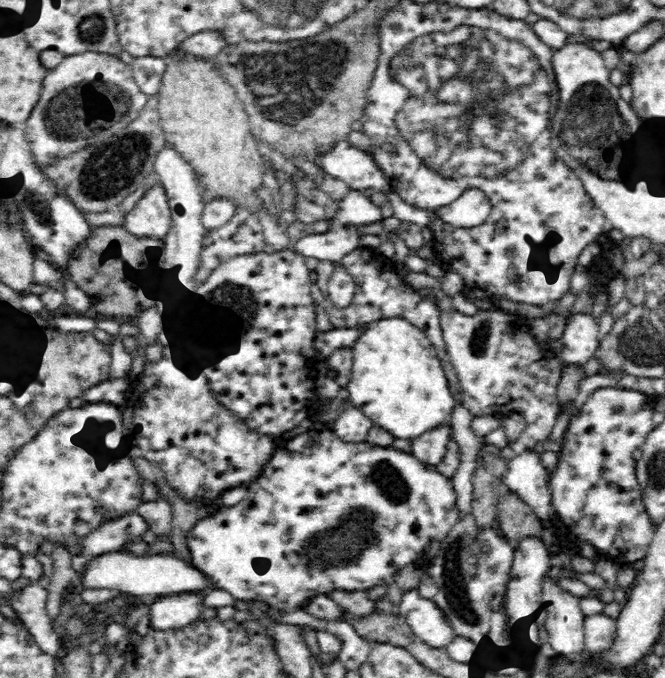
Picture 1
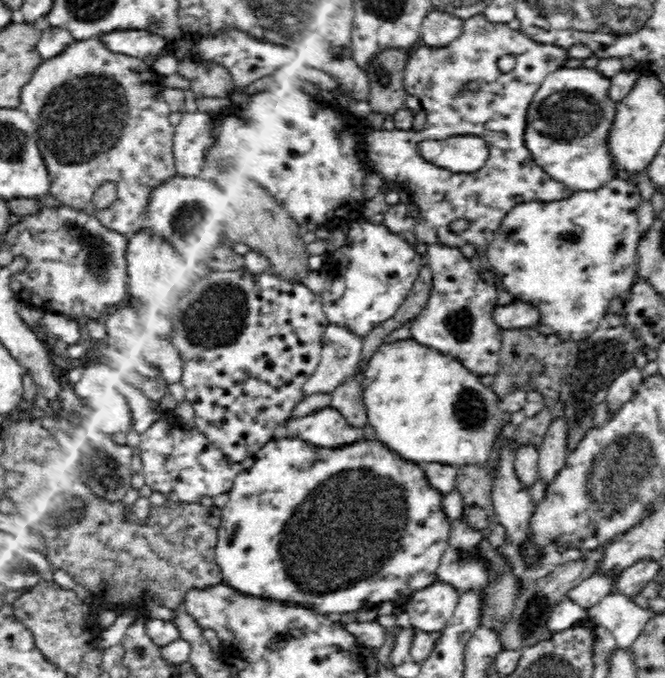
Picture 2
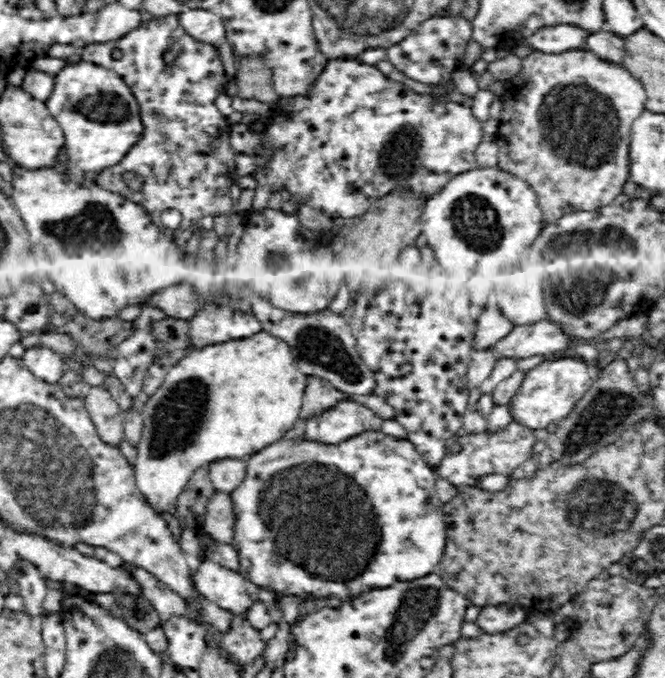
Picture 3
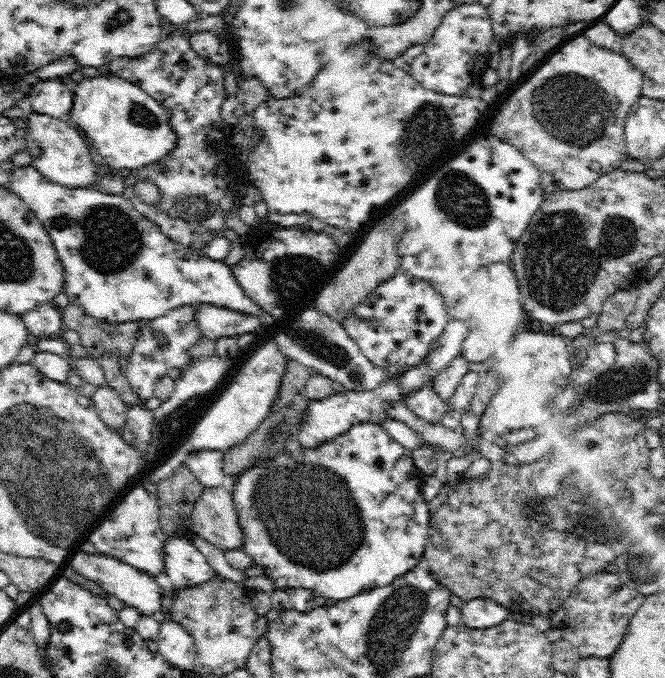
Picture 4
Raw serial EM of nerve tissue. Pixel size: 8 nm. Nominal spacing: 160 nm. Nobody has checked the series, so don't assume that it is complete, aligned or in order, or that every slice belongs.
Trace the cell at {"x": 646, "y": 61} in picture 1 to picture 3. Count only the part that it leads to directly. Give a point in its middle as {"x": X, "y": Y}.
{"x": 33, "y": 138}

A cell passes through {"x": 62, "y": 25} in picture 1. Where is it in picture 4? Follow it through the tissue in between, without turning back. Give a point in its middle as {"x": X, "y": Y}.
{"x": 518, "y": 2}

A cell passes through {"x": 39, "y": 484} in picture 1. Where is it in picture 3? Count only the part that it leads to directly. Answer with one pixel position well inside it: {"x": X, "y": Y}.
{"x": 548, "y": 393}

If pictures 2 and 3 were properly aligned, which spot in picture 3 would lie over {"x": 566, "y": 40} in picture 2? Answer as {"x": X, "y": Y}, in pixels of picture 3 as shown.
{"x": 89, "y": 34}

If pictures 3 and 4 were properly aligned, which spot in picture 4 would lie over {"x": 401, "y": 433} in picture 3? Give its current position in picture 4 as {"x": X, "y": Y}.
{"x": 391, "y": 429}

